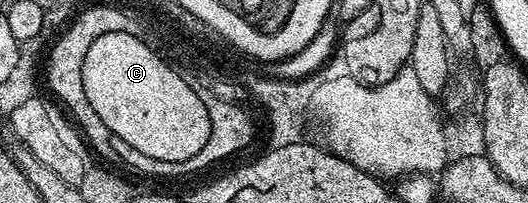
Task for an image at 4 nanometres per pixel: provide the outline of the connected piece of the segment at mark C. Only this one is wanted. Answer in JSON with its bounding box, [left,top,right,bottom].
[83,35,209,157]

